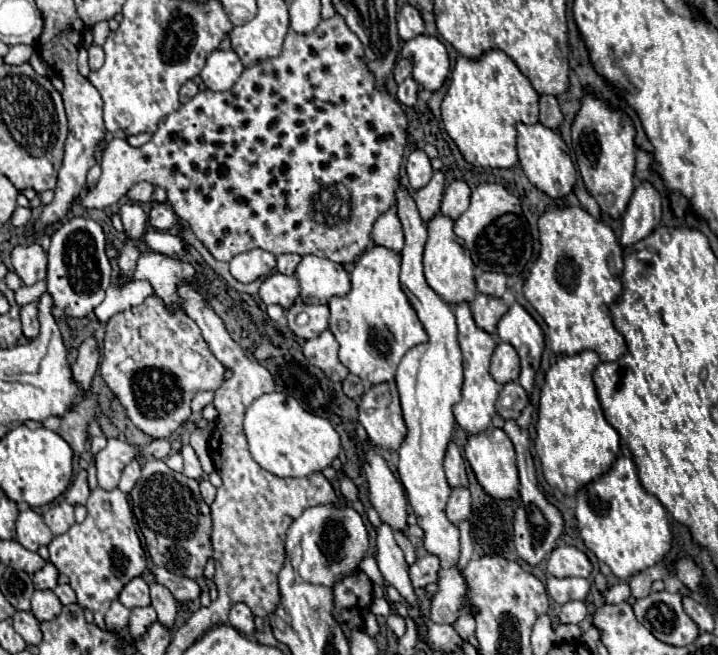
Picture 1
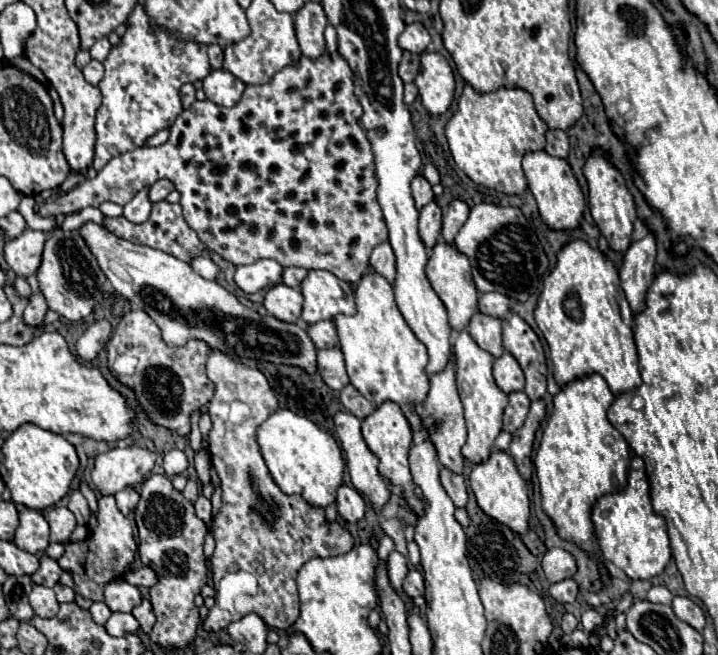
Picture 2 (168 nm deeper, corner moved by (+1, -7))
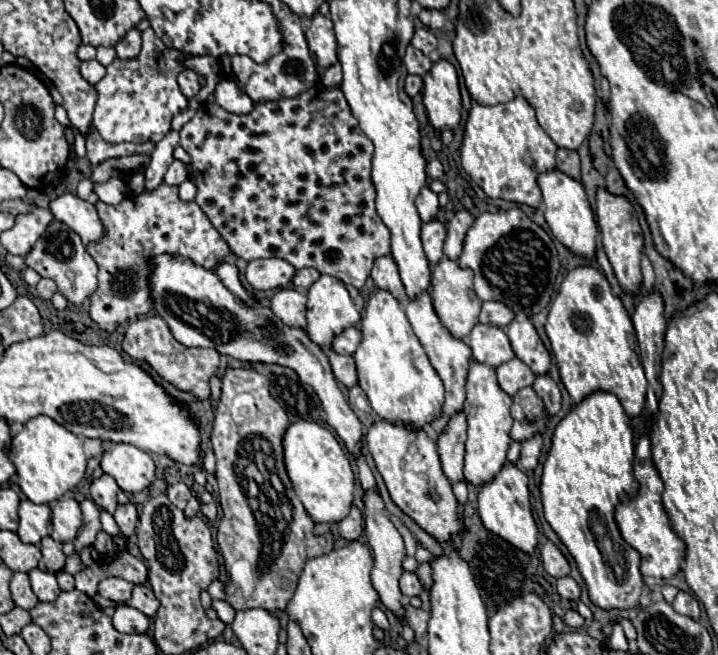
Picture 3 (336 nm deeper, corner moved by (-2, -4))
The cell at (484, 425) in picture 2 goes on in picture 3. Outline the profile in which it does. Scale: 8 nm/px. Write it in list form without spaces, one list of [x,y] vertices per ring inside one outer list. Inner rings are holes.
[[[475,362],[469,368],[469,376],[467,376],[465,414],[469,420],[469,430],[467,430],[469,438],[465,444],[467,452],[465,452],[463,474],[465,474],[465,480],[477,488],[491,482],[495,478],[495,474],[507,462],[507,450],[509,450],[509,444],[513,442],[509,436],[511,426],[513,426],[513,418],[509,414],[509,408],[511,408],[511,396],[507,396],[499,388],[495,370],[491,366]]]

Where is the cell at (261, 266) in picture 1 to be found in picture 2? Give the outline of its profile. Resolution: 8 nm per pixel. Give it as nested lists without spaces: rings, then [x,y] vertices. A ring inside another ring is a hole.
[[[258,259],[252,265],[236,267],[234,281],[244,293],[256,293],[260,289],[272,287],[282,277],[282,265],[274,259]]]

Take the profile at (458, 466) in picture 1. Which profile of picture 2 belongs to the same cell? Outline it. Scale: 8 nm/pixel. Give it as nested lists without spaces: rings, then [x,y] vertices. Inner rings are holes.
[[[452,361],[448,363],[448,367],[442,373],[430,377],[430,391],[428,391],[426,401],[422,403],[422,419],[428,427],[434,421],[440,421],[440,427],[430,431],[430,439],[436,445],[436,451],[438,451],[438,461],[448,471],[462,473],[464,457],[462,457],[460,449],[466,443],[466,425],[464,425],[464,417],[462,417],[462,403],[460,403],[460,397],[458,397],[458,391],[456,391],[456,377],[454,377],[454,363]]]

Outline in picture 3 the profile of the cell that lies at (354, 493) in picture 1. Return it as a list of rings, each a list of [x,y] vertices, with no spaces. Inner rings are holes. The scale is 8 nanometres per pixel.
[[[353,506],[349,516],[339,522],[339,534],[345,540],[359,540],[363,536],[363,514],[357,506]]]

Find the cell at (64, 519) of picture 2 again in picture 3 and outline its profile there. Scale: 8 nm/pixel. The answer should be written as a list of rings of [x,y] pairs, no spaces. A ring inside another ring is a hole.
[[[75,498],[71,500],[59,500],[53,506],[53,532],[51,538],[57,542],[71,542],[79,530],[79,526],[83,524],[83,514],[81,514],[81,506]]]

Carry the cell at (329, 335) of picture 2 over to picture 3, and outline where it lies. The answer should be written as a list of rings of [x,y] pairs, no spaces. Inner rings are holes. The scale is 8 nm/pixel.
[[[347,328],[343,334],[339,334],[333,340],[333,350],[337,354],[353,354],[357,350],[359,342],[361,342],[361,330],[359,328]]]

